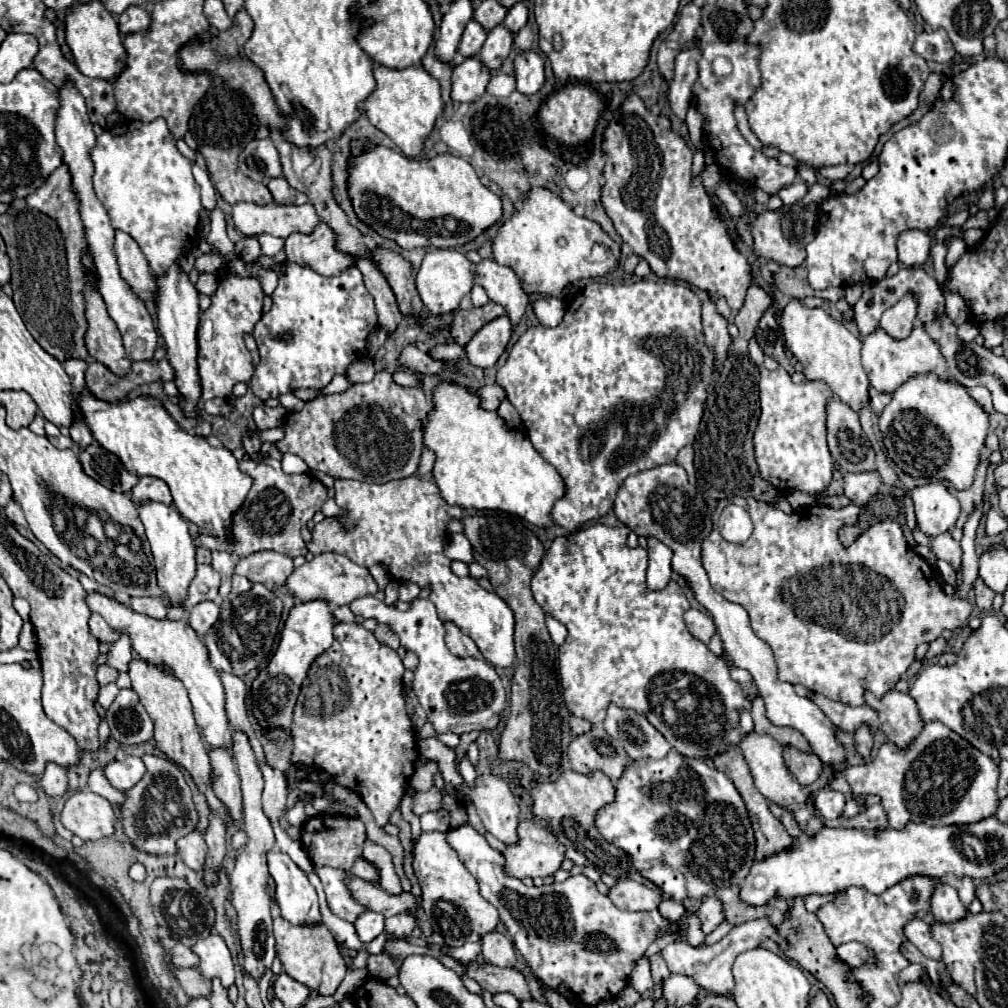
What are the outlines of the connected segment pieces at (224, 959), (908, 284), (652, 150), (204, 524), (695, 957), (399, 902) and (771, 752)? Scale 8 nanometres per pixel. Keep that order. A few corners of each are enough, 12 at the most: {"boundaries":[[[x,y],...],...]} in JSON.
{"boundaries":[[[209,934],[193,946],[205,980],[235,982],[235,964],[225,940]],[[901,268],[861,294],[853,306],[861,336],[907,292],[919,300],[917,321],[944,312],[935,278]],[[629,96],[601,202],[659,278],[733,310],[753,280],[693,150]],[[83,392],[93,438],[229,538],[253,478],[153,398]],[[769,920],[735,926],[721,942],[683,940],[661,954],[713,994],[733,996],[733,962],[777,930]],[[353,876],[345,882],[357,902],[385,918],[415,910],[419,898],[391,896]],[[747,734],[743,752],[757,790],[789,808],[805,836],[825,828],[807,788],[785,768],[783,746]]]}

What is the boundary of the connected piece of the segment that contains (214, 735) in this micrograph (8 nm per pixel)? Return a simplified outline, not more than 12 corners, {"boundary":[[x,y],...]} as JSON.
{"boundary":[[89,594],[133,650],[183,682],[209,748],[233,750],[225,690],[187,620]]}

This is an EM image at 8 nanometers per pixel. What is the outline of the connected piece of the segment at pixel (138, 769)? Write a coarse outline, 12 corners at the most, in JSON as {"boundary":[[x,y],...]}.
{"boundary":[[127,756],[105,766],[117,790],[129,790],[145,774],[141,758]]}

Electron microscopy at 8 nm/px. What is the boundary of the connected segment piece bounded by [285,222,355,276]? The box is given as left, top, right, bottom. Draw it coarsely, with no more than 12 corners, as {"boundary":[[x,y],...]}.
{"boundary":[[319,222],[311,234],[285,240],[289,262],[323,276],[355,266],[337,248],[337,232]]}

